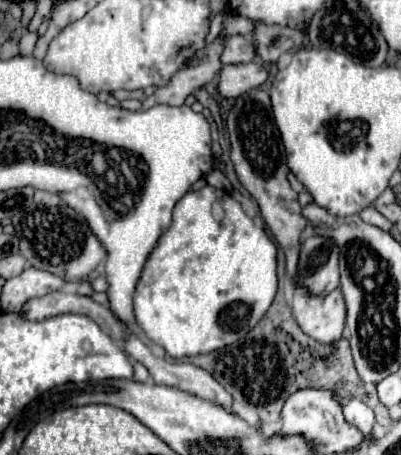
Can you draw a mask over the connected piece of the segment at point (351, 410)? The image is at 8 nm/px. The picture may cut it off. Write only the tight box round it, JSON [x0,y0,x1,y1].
[344,398,374,436]

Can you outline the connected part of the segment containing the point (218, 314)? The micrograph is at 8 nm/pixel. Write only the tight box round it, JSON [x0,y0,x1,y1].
[134,186,278,358]

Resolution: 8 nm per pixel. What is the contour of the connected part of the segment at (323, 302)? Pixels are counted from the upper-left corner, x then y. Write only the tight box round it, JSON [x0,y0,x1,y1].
[292,288,346,344]

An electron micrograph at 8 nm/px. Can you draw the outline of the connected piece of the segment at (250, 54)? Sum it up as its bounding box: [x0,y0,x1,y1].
[222,36,256,64]

